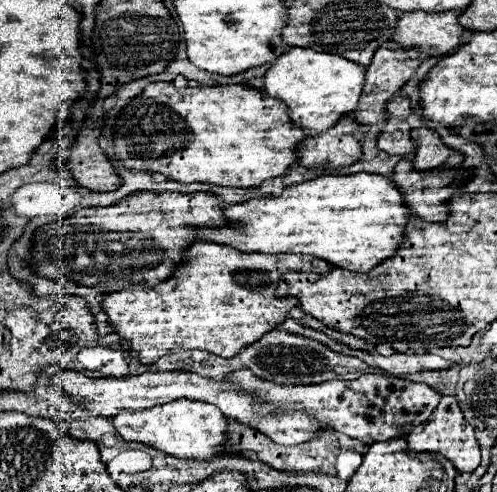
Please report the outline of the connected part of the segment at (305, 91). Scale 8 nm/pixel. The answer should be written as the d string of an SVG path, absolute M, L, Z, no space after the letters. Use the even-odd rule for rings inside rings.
M291 46L285 48L285 52L265 72L263 84L271 98L279 98L287 104L295 126L309 130L311 134L319 134L333 126L341 114L355 110L363 90L363 68L345 60L343 56Z

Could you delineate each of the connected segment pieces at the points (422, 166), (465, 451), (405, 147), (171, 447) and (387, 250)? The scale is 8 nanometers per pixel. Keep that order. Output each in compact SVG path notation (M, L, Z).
M429 144L429 146L417 146L415 150L415 158L413 158L413 168L417 168L419 172L423 170L433 170L439 166L459 166L463 162L463 156L443 144Z
M441 396L441 402L433 410L433 416L425 424L415 426L407 434L407 444L409 444L407 446L409 452L441 452L445 458L453 462L457 472L473 472L481 462L479 444L475 440L475 430L469 422L465 422L455 396Z
M403 130L381 132L377 138L377 146L379 150L385 150L387 154L397 154L397 156L405 156L415 150L415 144L411 142L409 134Z
M173 400L169 404L159 404L159 408L153 408L149 412L119 412L119 416L113 416L111 422L123 440L149 444L177 458L207 460L215 454L225 452L225 416L213 404L201 404L195 400Z
M361 172L317 176L287 186L281 196L261 196L225 206L225 218L229 218L225 228L193 228L195 236L241 252L311 254L327 260L331 266L369 272L393 256L403 242L403 228L411 214L403 204L399 188L389 178Z

